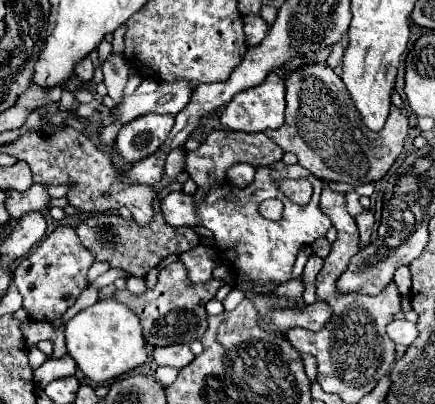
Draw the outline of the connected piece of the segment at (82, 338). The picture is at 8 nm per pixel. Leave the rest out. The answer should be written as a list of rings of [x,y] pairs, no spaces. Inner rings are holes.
[[[100,299],[74,315],[64,329],[68,355],[94,383],[106,383],[146,361],[146,341],[136,315],[114,299]]]

